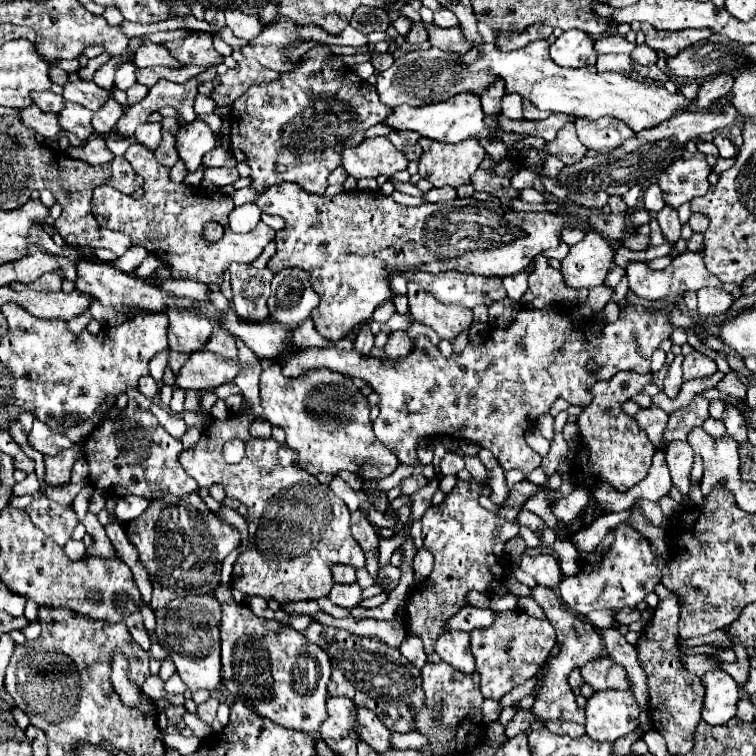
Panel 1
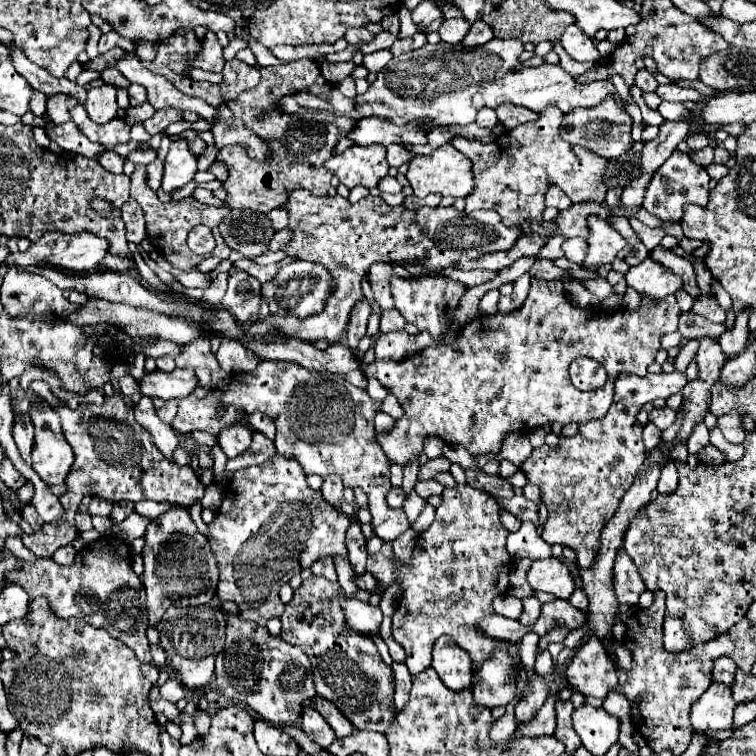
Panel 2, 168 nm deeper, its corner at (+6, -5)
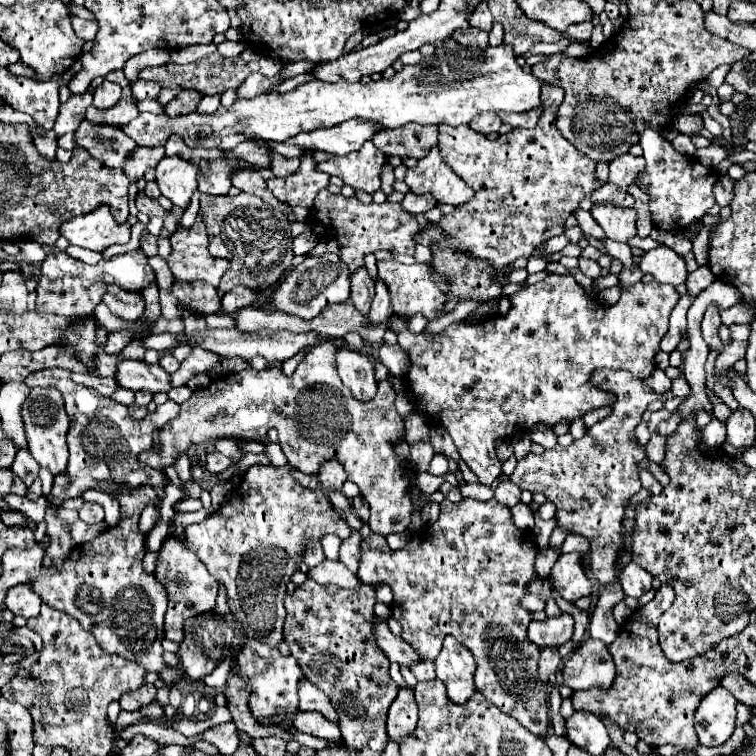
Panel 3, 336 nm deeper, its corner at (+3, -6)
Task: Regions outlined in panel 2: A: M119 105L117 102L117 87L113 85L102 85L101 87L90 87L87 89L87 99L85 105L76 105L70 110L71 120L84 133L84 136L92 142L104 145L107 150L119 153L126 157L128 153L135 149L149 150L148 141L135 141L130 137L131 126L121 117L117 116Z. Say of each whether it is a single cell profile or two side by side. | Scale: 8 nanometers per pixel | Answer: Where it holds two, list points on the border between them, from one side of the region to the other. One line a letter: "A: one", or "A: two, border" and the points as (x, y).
A: two, border (84, 105), (87, 115), (95, 122), (105, 123), (116, 116)

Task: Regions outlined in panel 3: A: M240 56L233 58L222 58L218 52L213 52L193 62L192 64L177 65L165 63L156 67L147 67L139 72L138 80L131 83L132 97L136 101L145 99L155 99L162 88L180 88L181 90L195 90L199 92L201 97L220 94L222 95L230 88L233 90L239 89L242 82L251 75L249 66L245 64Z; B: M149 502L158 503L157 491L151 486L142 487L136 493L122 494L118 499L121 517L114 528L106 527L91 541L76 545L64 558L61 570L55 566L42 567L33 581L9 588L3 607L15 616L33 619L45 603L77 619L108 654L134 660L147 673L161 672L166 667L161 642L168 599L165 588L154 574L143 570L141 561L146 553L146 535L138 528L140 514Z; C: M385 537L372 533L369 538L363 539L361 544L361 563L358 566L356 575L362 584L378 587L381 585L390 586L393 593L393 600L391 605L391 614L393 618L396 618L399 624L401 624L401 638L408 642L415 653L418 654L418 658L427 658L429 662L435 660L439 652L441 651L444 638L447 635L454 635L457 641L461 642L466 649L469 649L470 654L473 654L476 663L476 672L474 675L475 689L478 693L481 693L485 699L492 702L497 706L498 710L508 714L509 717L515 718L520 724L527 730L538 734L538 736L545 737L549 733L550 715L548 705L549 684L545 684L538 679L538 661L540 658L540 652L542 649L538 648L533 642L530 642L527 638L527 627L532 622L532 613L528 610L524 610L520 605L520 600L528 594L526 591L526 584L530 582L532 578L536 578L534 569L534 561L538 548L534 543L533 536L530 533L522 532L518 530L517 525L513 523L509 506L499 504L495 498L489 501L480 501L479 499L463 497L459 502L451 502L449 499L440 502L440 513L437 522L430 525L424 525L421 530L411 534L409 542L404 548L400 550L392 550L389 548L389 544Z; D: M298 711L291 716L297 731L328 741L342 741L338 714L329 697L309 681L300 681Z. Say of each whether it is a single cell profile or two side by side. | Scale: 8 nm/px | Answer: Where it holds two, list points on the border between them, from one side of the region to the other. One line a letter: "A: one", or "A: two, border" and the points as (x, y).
A: two, border (138, 79), (156, 81), (162, 87)
B: two, border (29, 583), (30, 588), (42, 602)
C: one
D: two, border (298, 711), (313, 710), (337, 724)

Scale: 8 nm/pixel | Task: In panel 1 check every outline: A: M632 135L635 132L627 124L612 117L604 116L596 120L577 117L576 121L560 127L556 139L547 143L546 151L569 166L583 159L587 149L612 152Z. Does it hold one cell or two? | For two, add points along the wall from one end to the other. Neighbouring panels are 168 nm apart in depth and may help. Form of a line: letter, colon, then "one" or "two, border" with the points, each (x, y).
A: two, border (573, 122), (577, 138), (587, 148)

